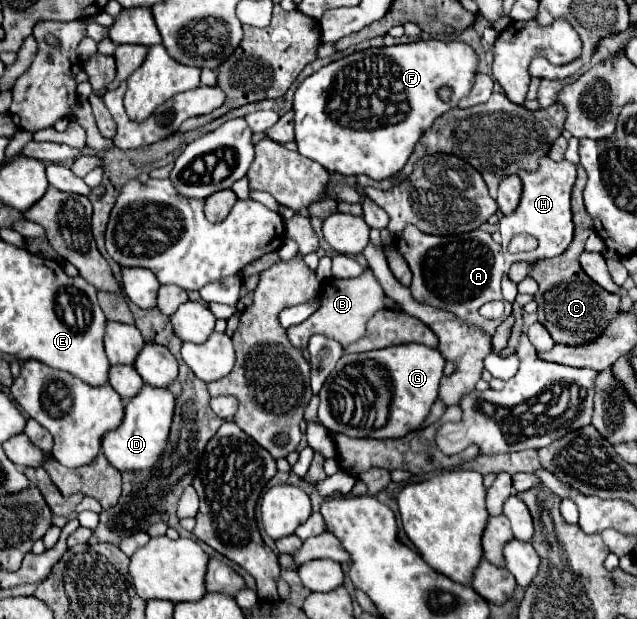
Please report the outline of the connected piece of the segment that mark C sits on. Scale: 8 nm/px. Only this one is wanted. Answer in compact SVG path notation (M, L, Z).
M578 164L578 178L572 190L572 214L573 222L576 224L572 244L562 256L550 260L534 260L528 272L528 276L532 276L538 282L538 292L534 296L538 304L538 322L548 328L552 340L558 344L584 344L598 338L606 328L606 324L620 310L618 294L610 294L604 288L598 288L598 284L594 284L594 280L590 280L578 264L578 256L584 252L584 242L594 232L590 214L586 212L582 200L584 184L586 184L586 170Z

